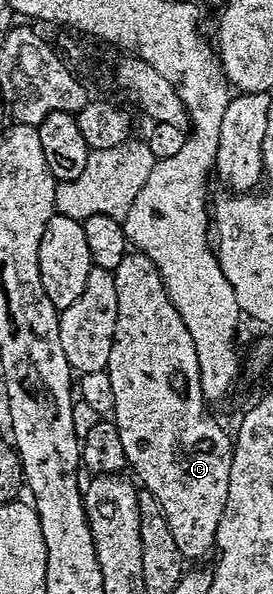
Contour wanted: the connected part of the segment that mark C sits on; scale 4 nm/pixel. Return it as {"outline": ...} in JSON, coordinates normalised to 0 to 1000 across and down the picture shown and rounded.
{"outline":[[[480,421],[454,429],[440,446],[425,448],[414,458],[425,473],[425,561],[410,574],[410,594],[396,594],[396,614],[385,623],[403,631],[410,648],[436,667],[505,665],[505,705],[421,704],[414,710],[425,722],[436,724],[473,791],[491,791],[505,798],[509,808],[502,806],[502,811],[542,830],[557,830],[557,837],[571,837],[571,843],[615,877],[615,891],[630,891],[645,924],[659,924],[670,943],[725,941],[736,934],[762,933],[766,928],[773,933],[791,891],[806,884],[806,864],[821,864],[821,843],[835,843],[835,790],[850,790],[850,769],[857,768],[850,739],[835,726],[828,732],[824,722],[755,694],[762,680],[733,655],[733,614],[718,608],[718,584],[703,581],[703,567],[692,566],[689,554],[674,554],[674,540],[659,540],[659,527],[645,527],[645,513],[630,513],[630,507],[601,487],[601,473],[586,466],[571,446],[516,423]]]}

